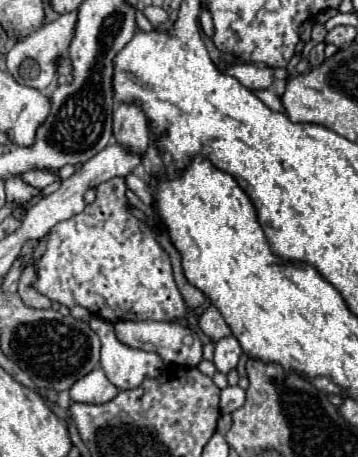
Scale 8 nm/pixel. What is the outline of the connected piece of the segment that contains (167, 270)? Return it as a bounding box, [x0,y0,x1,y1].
[35,178,187,320]

